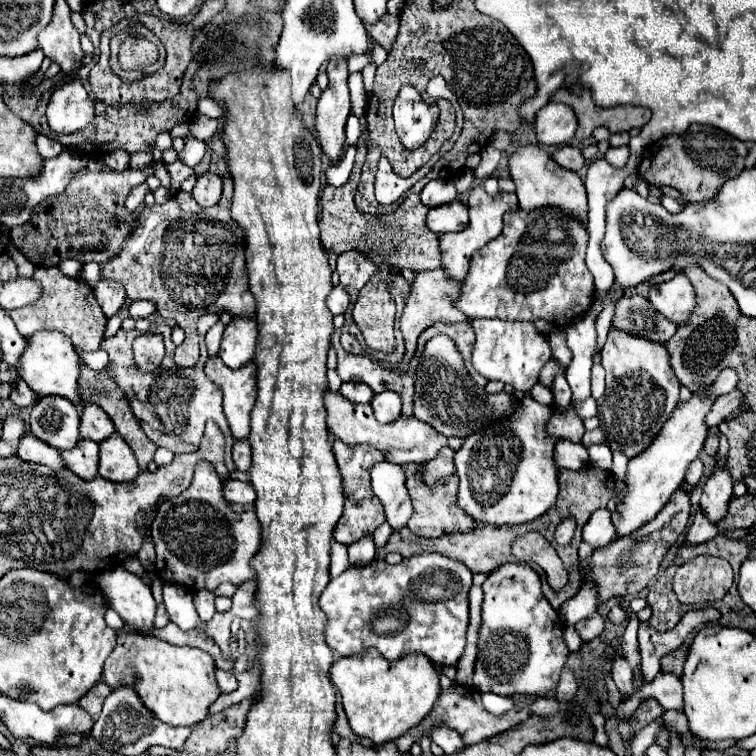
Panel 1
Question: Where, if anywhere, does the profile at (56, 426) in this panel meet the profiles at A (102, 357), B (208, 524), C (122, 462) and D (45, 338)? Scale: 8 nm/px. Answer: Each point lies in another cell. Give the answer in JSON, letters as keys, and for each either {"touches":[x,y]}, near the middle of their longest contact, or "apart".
{"A":"apart","B":"apart","C":"apart","D":{"touches":[62,396]}}

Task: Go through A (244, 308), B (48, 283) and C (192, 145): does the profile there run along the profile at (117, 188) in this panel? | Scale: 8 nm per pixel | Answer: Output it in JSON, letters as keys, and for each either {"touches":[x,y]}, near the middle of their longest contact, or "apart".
{"A":{"touches":[123,244]},"B":{"touches":[46,266]},"C":"apart"}

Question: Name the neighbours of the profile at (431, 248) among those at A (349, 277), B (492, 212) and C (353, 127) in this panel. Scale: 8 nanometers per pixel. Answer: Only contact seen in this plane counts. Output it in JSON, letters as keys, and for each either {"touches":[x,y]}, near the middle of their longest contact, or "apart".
{"A":{"touches":[364,254]},"B":{"touches":[440,252]},"C":{"touches":[362,131]}}

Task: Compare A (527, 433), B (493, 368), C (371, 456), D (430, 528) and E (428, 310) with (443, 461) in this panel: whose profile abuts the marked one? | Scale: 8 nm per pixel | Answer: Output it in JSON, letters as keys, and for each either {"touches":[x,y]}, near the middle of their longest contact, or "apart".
{"A":{"touches":[453,462]},"B":"apart","C":"apart","D":{"touches":[427,484]},"E":"apart"}

